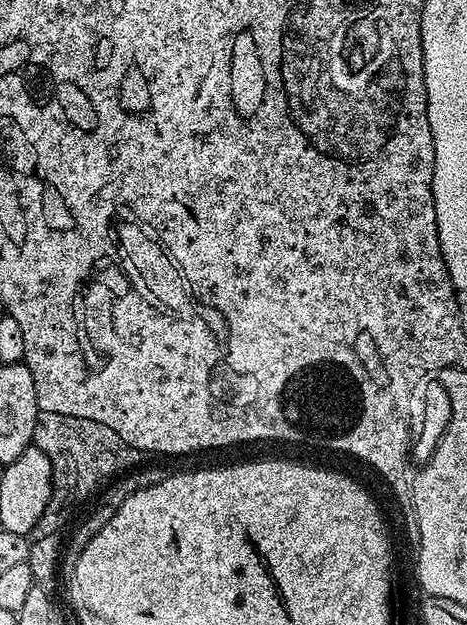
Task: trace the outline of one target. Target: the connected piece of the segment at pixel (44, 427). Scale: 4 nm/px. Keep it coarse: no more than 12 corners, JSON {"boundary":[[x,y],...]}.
{"boundary":[[40,411],[49,503],[29,534],[61,532],[75,505],[140,468],[113,427]]}

